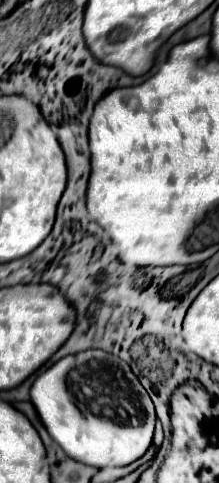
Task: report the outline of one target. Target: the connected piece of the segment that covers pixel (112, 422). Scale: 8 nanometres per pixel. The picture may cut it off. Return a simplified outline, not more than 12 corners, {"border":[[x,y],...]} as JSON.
{"border":[[88,349],[30,399],[80,463],[152,445],[154,403],[128,363]]}

